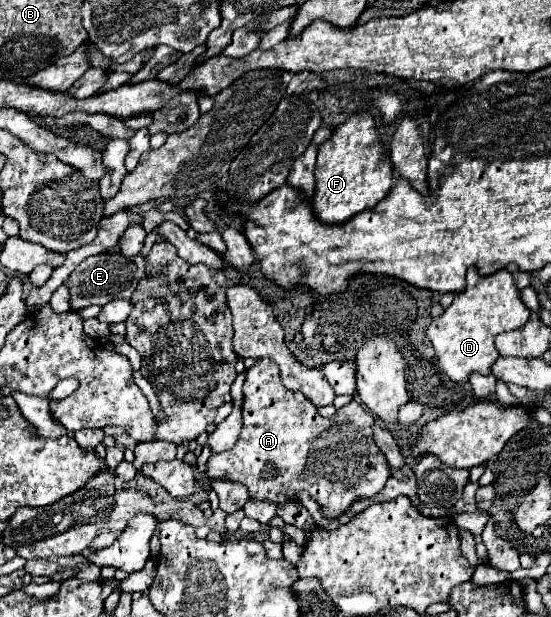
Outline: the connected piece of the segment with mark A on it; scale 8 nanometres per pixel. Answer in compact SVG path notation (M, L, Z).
M262 358L252 368L248 368L242 400L244 424L240 438L234 448L220 454L212 452L206 462L208 478L240 482L248 488L252 500L266 500L276 506L294 502L300 494L308 494L312 500L318 502L320 512L326 520L336 520L356 500L372 498L384 488L386 480L390 478L388 460L384 458L382 450L376 446L372 436L374 416L362 404L352 400L350 404L338 408L332 418L324 418L314 412L316 406L304 394L284 388L280 380L280 370L270 358Z

